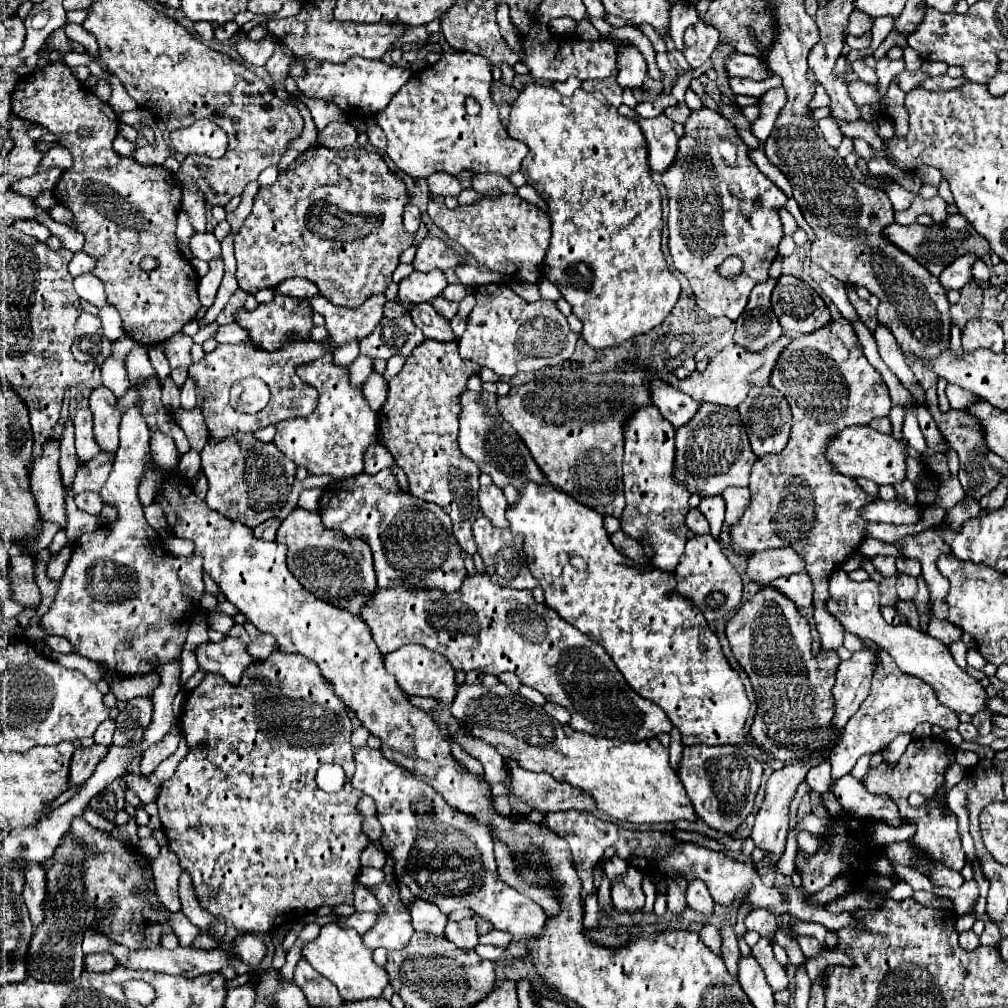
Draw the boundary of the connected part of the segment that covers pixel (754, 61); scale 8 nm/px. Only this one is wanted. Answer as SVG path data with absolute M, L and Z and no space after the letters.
M732 52L726 60L726 68L730 76L740 76L740 78L752 78L752 80L766 80L770 76L770 68L764 60L756 56L746 56Z

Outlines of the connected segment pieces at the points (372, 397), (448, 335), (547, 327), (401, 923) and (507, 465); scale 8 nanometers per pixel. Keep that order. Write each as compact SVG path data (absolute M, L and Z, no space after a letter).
M372 372L372 374L370 374L370 378L366 380L366 384L362 386L362 390L364 390L364 396L366 396L366 398L368 398L368 402L370 402L370 408L374 408L374 410L378 412L378 410L382 408L384 400L386 400L388 384L382 380L382 376L380 376L380 374Z
M428 302L418 304L414 310L410 310L410 316L414 324L424 332L426 338L432 338L438 342L458 342L458 336L454 336L450 328L450 320L438 314Z
M506 284L480 286L480 298L468 316L466 332L460 338L460 356L494 370L498 376L536 372L570 360L578 334L568 328L566 316L552 300L526 302Z
M392 880L369 889L382 904L382 912L378 914L378 924L364 934L364 944L372 950L378 946L388 950L402 950L414 934L414 928L410 924L410 912L400 902L398 884Z
M466 390L462 394L462 414L460 414L460 450L474 460L482 472L486 472L492 482L498 488L504 488L506 484L512 484L516 490L522 490L528 482L534 484L546 484L544 474L536 466L534 458L530 456L530 450L526 450L520 436L514 432L514 428L500 416L496 408L496 394L490 394L486 390L472 392Z

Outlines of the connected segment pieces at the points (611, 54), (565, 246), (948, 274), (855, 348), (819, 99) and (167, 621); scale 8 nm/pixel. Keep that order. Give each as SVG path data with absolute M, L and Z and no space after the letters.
M506 4L498 6L498 26L500 34L508 42L508 46L522 56L522 62L530 68L530 74L538 80L550 80L550 82L564 82L570 76L576 76L580 80L590 80L590 78L608 78L616 76L616 46L608 40L598 40L598 42L584 42L578 38L554 38L550 36L548 28L544 24L534 24L530 34L524 36L522 44L524 50L520 48L520 34L510 22L508 8Z
M528 84L512 104L510 124L508 124L506 130L510 132L512 138L524 142L530 148L530 152L526 154L526 160L522 160L522 174L526 174L528 184L534 186L534 190L546 200L546 204L550 208L552 240L550 240L550 248L546 252L546 260L544 260L544 266L542 266L544 276L562 292L562 296L572 304L574 314L584 322L582 338L588 342L588 346L592 346L592 348L618 346L624 340L632 338L632 336L640 336L640 334L652 330L654 326L662 324L664 318L674 308L678 296L680 296L680 282L668 270L662 248L660 248L660 240L662 240L660 190L658 190L656 182L652 180L652 172L650 172L650 166L648 166L648 160L646 160L646 138L642 136L642 130L638 128L638 122L622 118L622 114L618 114L618 110L604 100L602 92L584 92L582 88L578 88L570 98L566 98L566 96L562 96L558 90L554 90L550 86Z
M962 256L958 260L954 260L946 270L942 270L940 274L940 284L944 290L962 290L962 286L966 282L970 282L972 278L972 264L974 264L976 256Z
M832 320L824 328L812 334L804 334L800 338L794 338L788 348L780 354L776 368L772 370L770 384L786 396L790 410L792 410L792 432L786 448L780 454L770 454L764 458L758 458L752 476L750 476L750 492L752 502L748 510L744 512L742 520L734 526L732 534L732 546L742 552L758 552L766 548L794 548L806 562L806 572L810 572L814 580L814 622L816 630L820 632L820 644L824 650L836 650L842 646L844 630L842 624L830 612L826 612L826 596L828 596L828 578L832 572L836 572L844 558L858 552L860 542L864 540L864 526L866 522L858 518L858 510L868 502L862 488L856 484L856 480L850 480L848 476L842 476L834 472L834 468L828 464L824 456L824 448L828 446L828 440L834 438L838 432L852 424L870 424L874 418L888 416L892 402L888 396L888 388L876 368L870 366L866 360L862 346L854 334L854 328L848 324L848 320Z
M815 83L815 95L809 103L810 109L817 109L829 106L830 99L824 87L821 84Z
M128 408L120 420L120 448L116 452L114 468L100 490L102 502L116 508L118 518L112 524L100 524L94 532L82 534L74 544L72 560L60 580L60 590L54 604L42 616L42 628L48 634L66 638L76 654L82 654L94 662L100 662L112 674L136 676L148 674L166 662L174 662L180 656L186 642L188 622L200 614L200 598L204 594L202 582L202 558L188 556L178 558L166 554L160 540L150 540L150 526L144 518L142 504L138 500L138 484L144 468L150 462L150 430L138 408Z

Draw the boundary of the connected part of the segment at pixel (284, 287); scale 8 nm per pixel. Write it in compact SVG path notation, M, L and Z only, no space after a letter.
M290 278L290 280L280 282L276 286L276 294L294 296L294 298L314 298L314 296L320 296L316 284L310 284L310 280L304 280L304 278Z

